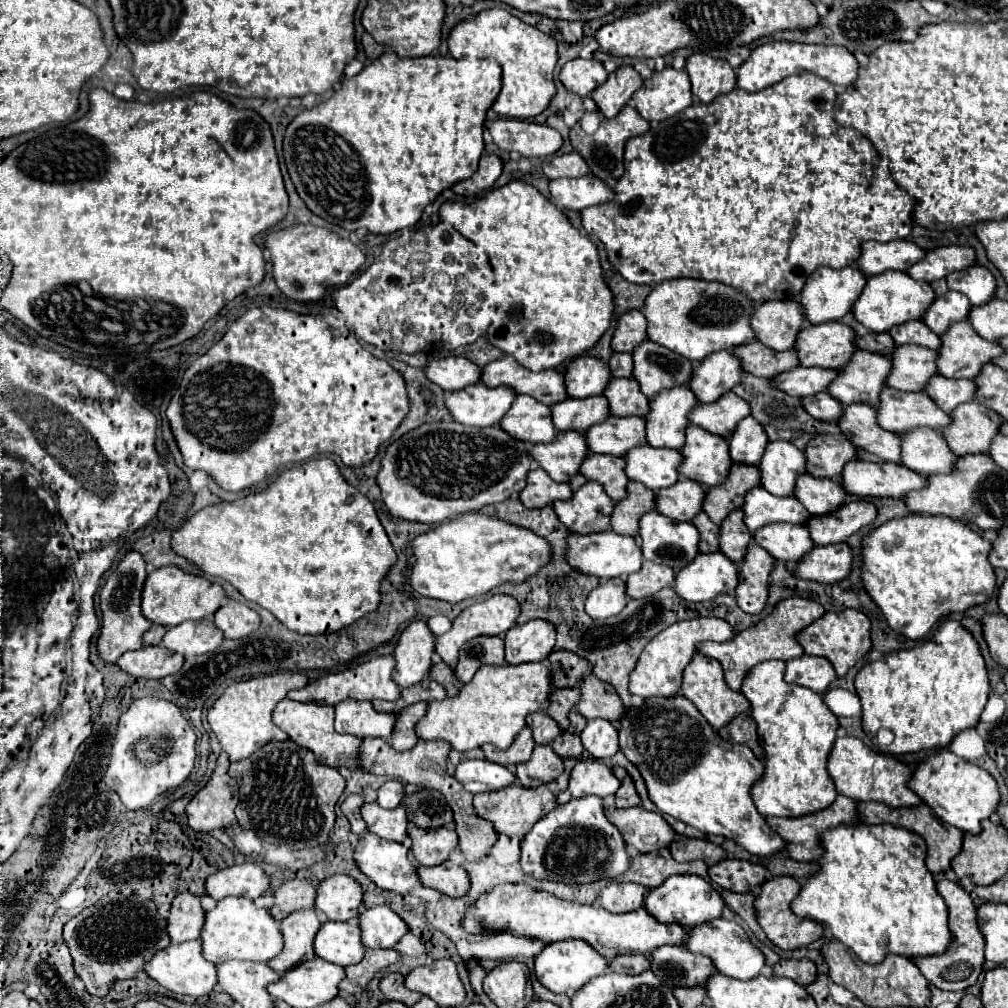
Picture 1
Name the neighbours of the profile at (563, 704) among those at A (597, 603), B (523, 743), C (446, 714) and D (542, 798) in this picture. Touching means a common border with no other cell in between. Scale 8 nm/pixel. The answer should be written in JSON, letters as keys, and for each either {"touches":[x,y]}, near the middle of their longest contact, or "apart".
{"A":"apart","B":"apart","C":{"touches":[547,698]},"D":"apart"}

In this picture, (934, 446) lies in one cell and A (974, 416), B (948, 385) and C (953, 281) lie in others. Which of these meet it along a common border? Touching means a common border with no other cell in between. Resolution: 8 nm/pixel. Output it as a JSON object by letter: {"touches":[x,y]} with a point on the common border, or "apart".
{"A":{"touches":[946,443]},"B":"apart","C":"apart"}

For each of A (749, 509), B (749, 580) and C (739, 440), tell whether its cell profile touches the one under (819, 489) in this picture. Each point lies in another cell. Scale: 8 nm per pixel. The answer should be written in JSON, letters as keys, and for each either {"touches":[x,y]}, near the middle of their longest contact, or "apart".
{"A":{"touches":[802,505]},"B":"apart","C":"apart"}

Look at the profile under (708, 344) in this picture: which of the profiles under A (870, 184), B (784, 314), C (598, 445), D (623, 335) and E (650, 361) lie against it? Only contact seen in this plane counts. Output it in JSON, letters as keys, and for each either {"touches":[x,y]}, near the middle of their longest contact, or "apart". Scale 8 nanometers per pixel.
{"A":{"touches":[708,281]},"B":{"touches":[749,322]},"C":"apart","D":{"touches":[646,322]},"E":{"touches":[670,350]}}

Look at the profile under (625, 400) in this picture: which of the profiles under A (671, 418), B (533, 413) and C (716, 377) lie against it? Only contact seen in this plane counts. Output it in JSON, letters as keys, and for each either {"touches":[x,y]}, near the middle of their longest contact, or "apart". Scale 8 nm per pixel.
{"A":{"touches":[646,408]},"B":"apart","C":"apart"}

